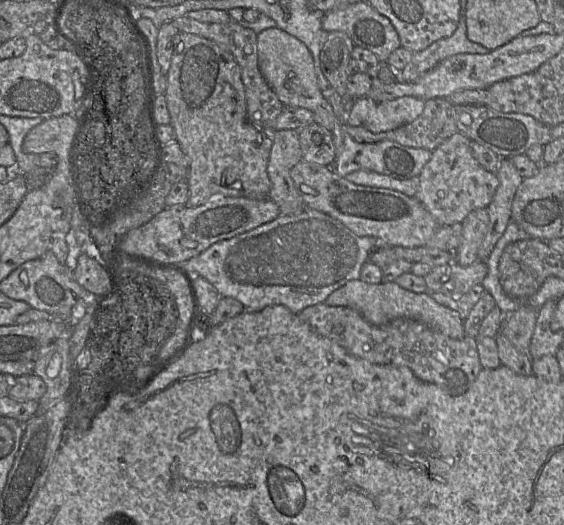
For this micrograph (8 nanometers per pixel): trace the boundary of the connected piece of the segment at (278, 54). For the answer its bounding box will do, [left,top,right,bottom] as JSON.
[257,27,335,132]

